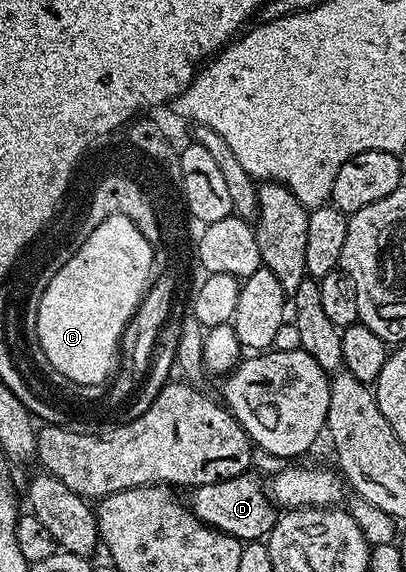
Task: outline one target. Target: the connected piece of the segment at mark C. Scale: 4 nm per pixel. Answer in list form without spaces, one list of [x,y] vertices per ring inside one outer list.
[[[109,217],[89,234],[81,248],[53,275],[37,310],[36,333],[41,350],[53,367],[63,368],[73,380],[103,380],[103,372],[111,368],[111,352],[115,352],[119,328],[131,323],[135,309],[152,283],[155,253],[156,249],[127,217]]]

